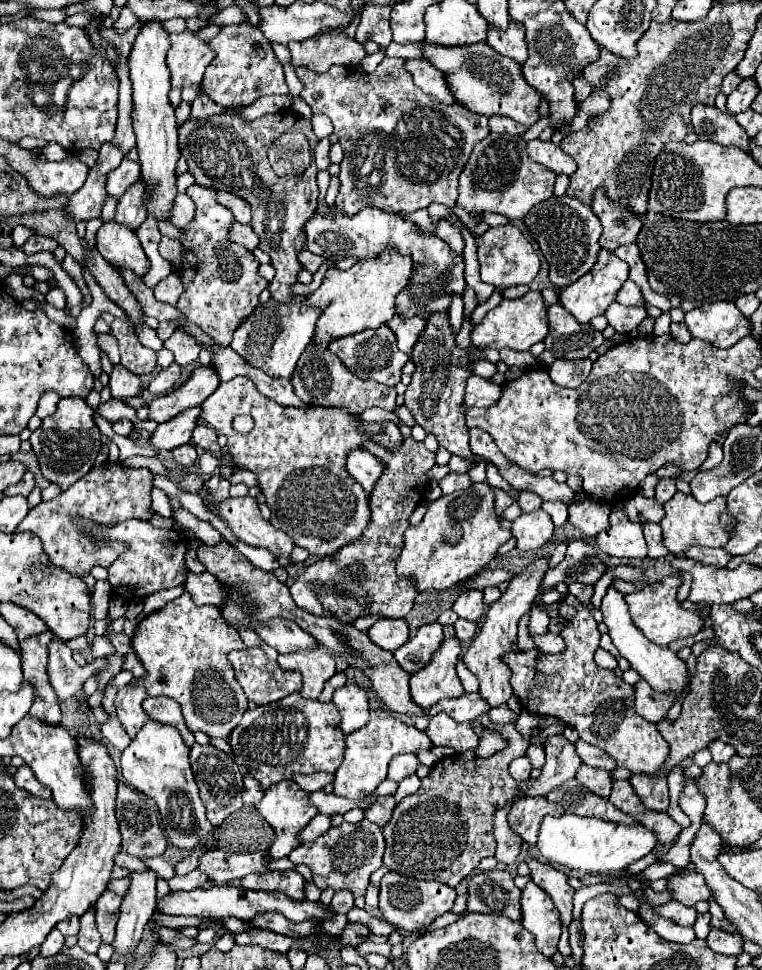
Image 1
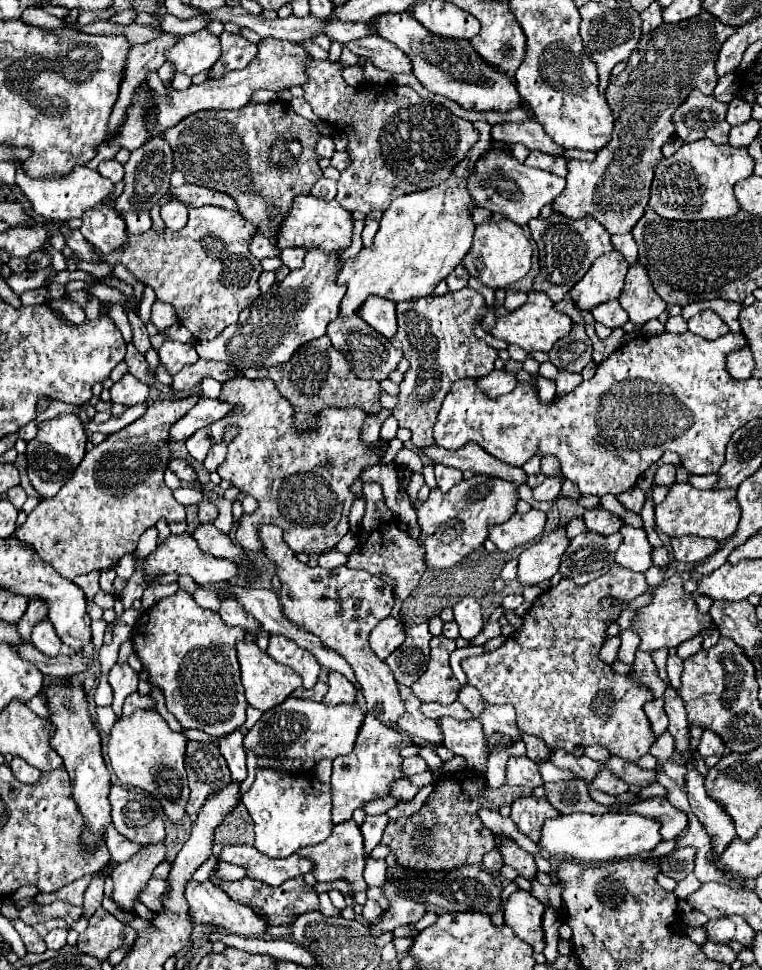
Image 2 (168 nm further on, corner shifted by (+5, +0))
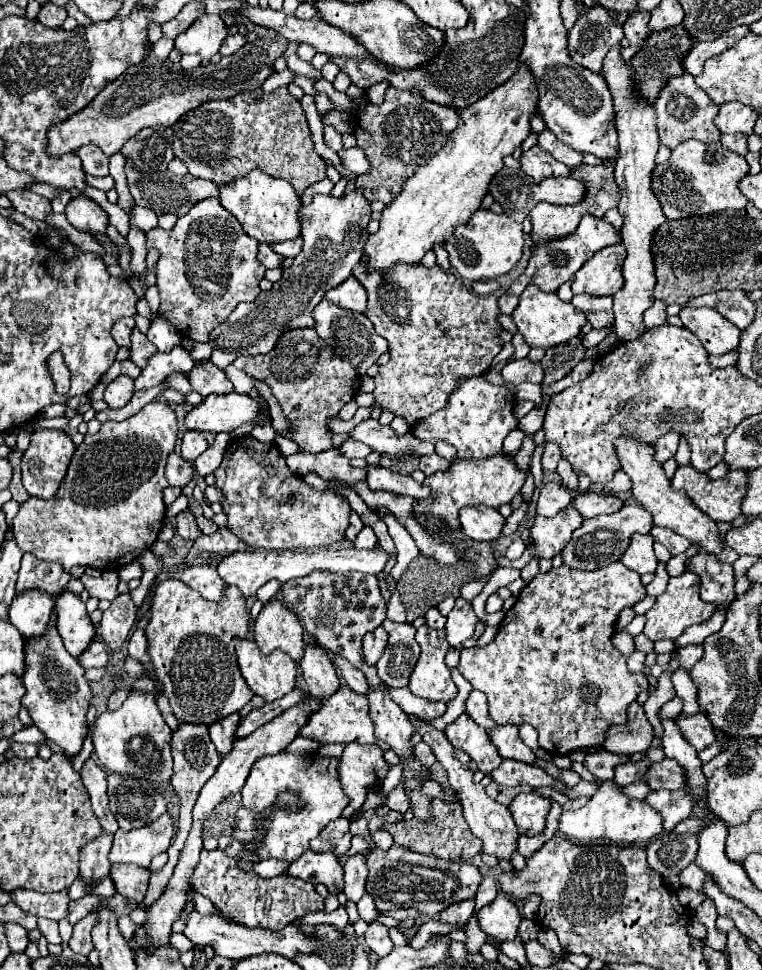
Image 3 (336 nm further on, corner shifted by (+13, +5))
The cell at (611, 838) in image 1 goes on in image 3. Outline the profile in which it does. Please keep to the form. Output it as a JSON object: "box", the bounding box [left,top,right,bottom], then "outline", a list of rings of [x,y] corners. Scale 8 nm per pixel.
{"box":[559,781,663,845],"outline":[[[605,781],[599,791],[589,799],[589,803],[577,811],[563,811],[559,819],[559,831],[579,845],[587,845],[595,839],[609,839],[617,845],[639,845],[651,841],[663,831],[661,815],[649,807],[645,801],[631,799],[619,791],[613,781]]]}

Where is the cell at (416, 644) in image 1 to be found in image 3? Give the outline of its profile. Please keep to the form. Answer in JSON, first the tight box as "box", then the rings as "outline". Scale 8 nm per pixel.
{"box":[377,621,419,687],"outline":[[[385,621],[383,627],[389,633],[389,643],[383,657],[377,661],[379,677],[389,687],[407,687],[409,677],[419,659],[419,643],[415,641],[415,627],[411,623]]]}

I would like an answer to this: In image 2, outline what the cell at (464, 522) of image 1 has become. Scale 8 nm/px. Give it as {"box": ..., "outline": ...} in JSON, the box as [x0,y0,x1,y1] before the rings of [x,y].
{"box":[417,474,519,568],"outline":[[[475,474],[469,480],[461,480],[449,492],[433,488],[429,498],[417,510],[417,522],[421,526],[421,544],[425,546],[427,568],[449,568],[469,552],[483,546],[487,540],[487,526],[507,522],[519,502],[517,486],[513,482]]]}

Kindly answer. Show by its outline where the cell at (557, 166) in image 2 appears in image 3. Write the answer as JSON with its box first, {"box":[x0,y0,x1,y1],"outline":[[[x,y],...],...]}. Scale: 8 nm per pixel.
{"box":[519,145,569,181],"outline":[[[537,145],[521,155],[519,165],[535,181],[541,181],[545,177],[567,177],[569,175],[569,167],[567,165],[561,165],[553,155],[545,153]]]}

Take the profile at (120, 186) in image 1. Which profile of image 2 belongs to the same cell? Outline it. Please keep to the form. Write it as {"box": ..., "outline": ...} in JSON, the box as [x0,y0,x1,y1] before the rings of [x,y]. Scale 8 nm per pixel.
{"box":[97,160,123,182],"outline":[[[115,160],[101,162],[101,164],[97,166],[97,170],[99,170],[99,174],[101,174],[103,178],[109,178],[109,180],[113,180],[113,182],[121,182],[121,180],[123,180],[123,166],[121,166],[119,162],[115,162]]]}

